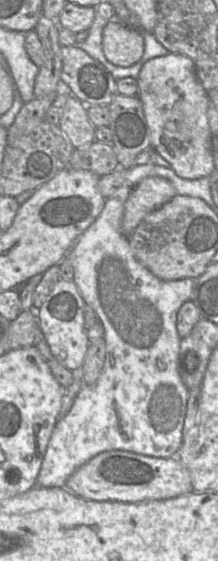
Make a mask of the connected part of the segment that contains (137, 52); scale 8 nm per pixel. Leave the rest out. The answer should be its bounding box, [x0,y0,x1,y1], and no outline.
[102,18,143,67]

